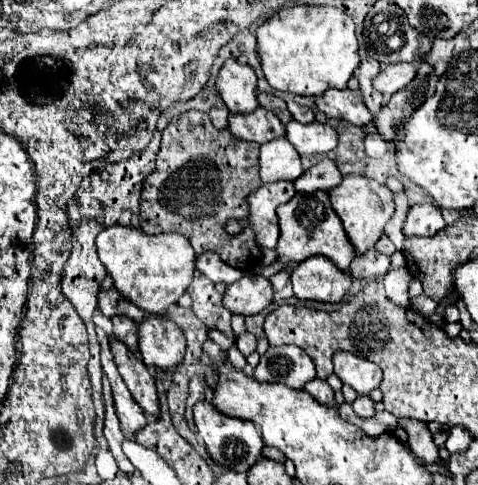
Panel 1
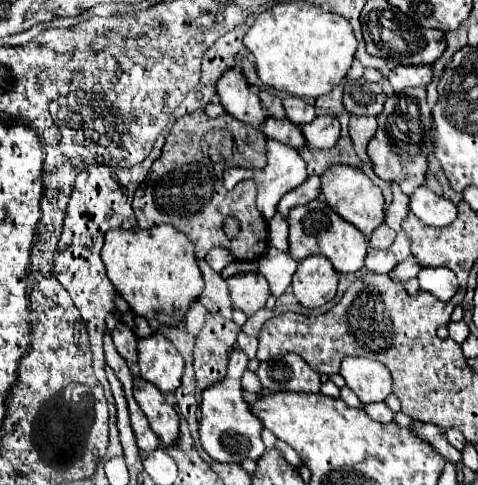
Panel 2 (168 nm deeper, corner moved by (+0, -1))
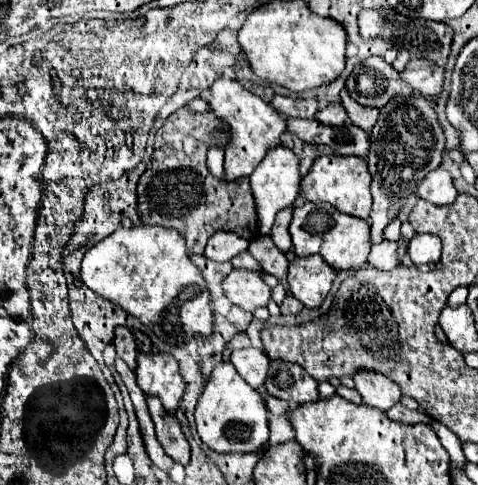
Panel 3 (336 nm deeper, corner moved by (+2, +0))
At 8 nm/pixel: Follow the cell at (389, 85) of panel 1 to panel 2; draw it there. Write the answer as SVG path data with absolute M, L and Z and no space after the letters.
M397 65L389 71L389 83L395 93L401 93L409 87L427 87L433 77L431 67L427 65Z

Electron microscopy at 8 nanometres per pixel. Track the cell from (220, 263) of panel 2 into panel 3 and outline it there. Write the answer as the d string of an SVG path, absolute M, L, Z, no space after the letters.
M215 232L207 244L205 256L215 262L229 262L247 248L249 240L243 240L243 236L235 236L235 232Z

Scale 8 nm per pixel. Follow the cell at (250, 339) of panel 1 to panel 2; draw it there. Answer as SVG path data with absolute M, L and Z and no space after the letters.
M239 347L233 349L231 359L229 359L229 367L227 367L227 377L215 385L211 385L209 389L203 391L203 399L201 399L201 423L199 423L199 435L201 435L201 447L205 449L205 453L219 461L219 463L241 463L245 459L253 459L257 461L263 451L265 445L261 441L261 421L251 415L247 401L243 399L243 389L241 389L241 375L247 369L249 357L245 355L245 351L241 351Z

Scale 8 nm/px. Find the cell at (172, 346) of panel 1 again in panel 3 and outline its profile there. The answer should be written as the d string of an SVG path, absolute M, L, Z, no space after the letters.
M139 354L137 358L137 384L147 396L157 396L167 412L179 408L185 392L185 382L179 374L177 360L169 354Z

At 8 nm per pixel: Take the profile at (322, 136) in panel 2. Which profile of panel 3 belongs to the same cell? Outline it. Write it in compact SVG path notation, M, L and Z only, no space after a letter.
M329 102L325 110L319 110L315 114L315 118L329 126L341 126L347 120L347 110L343 108L341 102Z

